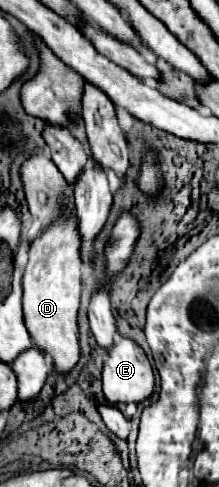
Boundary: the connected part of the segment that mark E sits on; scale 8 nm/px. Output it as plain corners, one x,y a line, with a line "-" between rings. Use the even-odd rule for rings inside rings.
116,335
112,347
106,353
104,359
104,371
102,371
102,385
104,385
104,397
108,403
130,403
130,401
144,401
154,391
154,373
150,367
150,361
144,353
144,349
130,337

